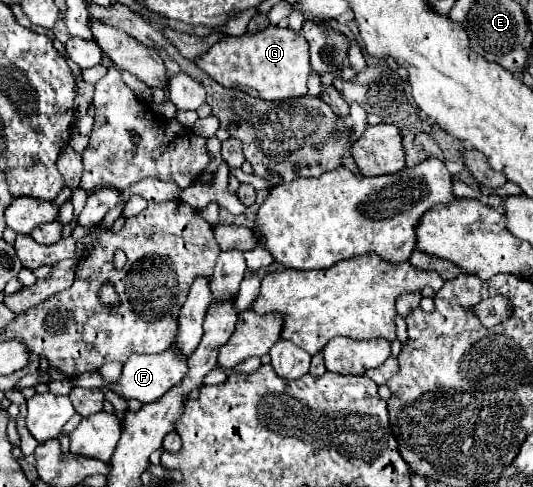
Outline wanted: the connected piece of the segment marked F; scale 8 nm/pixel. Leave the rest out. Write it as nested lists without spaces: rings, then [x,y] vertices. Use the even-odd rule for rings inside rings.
[[[169,347],[167,351],[157,353],[157,355],[131,355],[123,365],[123,379],[119,379],[115,385],[111,385],[111,389],[117,395],[121,395],[123,399],[137,399],[143,405],[153,403],[163,393],[167,393],[173,385],[179,385],[183,381],[183,377],[189,373],[187,361],[189,361],[189,357],[175,347],[173,349]]]

